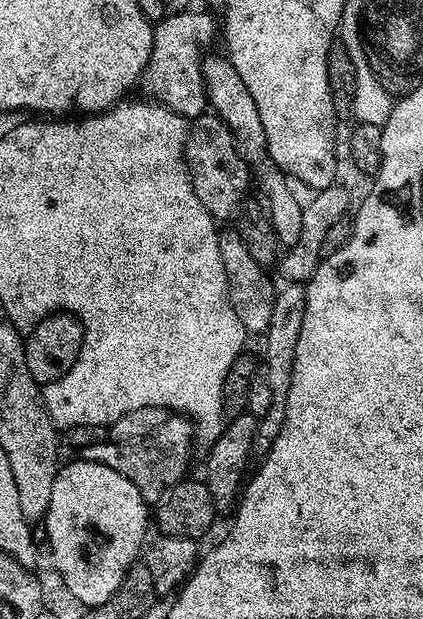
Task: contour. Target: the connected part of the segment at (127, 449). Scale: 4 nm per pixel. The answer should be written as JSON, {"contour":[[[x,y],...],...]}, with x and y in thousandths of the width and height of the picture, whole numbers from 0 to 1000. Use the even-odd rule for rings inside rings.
{"contour":[[[416,667],[402,669],[397,680],[350,709],[324,709],[317,716],[272,716],[251,712],[222,722],[189,724],[187,735],[194,742],[234,745],[243,751],[262,751],[291,771],[300,771],[329,790],[343,805],[345,814],[366,816],[404,784],[426,780],[440,772],[447,754],[447,740],[456,735],[461,717],[461,690],[440,672]]]}

